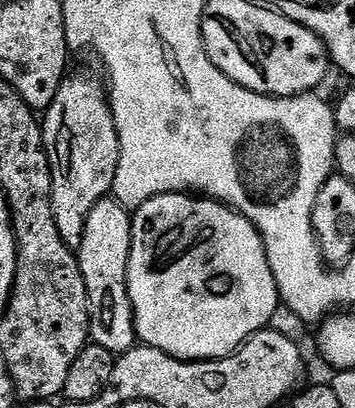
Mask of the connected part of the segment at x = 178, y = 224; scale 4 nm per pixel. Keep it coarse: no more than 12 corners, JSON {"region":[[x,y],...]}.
{"region":[[192,193],[132,220],[144,345],[234,354],[279,305],[260,232]]}

